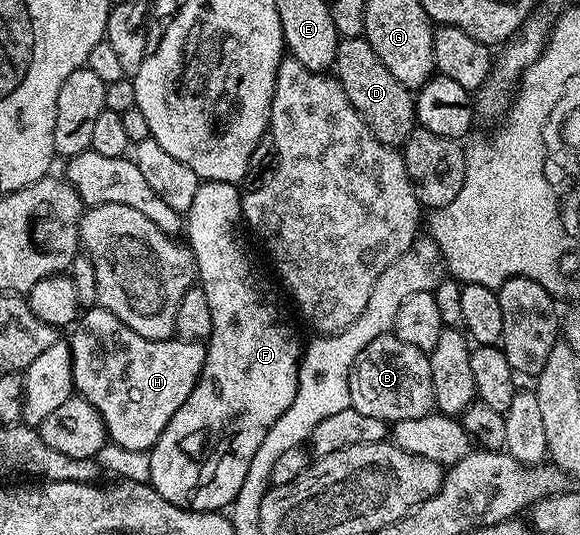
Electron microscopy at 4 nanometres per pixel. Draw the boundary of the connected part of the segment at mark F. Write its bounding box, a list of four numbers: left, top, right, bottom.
[149,181,304,513]

